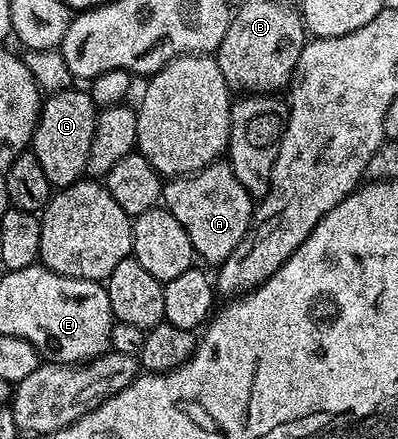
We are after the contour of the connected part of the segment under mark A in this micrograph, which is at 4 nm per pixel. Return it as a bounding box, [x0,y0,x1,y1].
[161,159,256,267]

